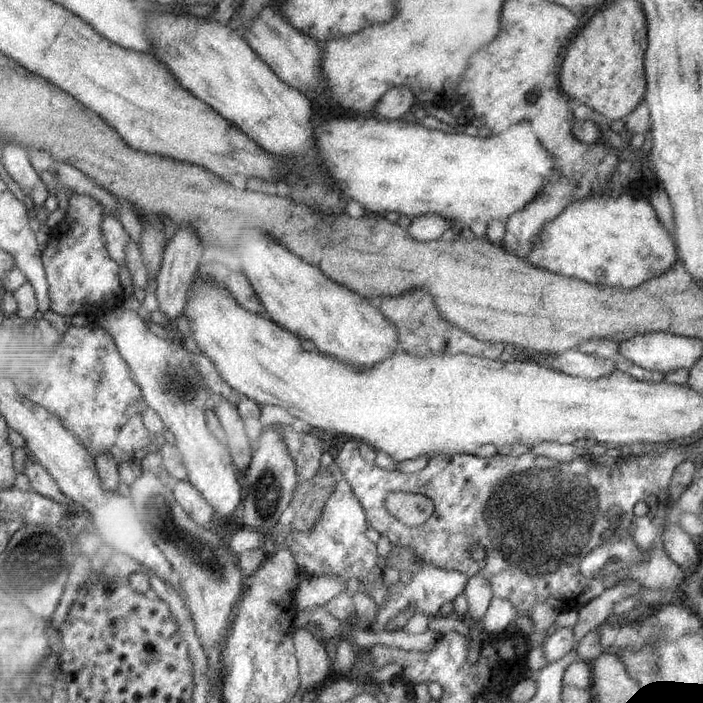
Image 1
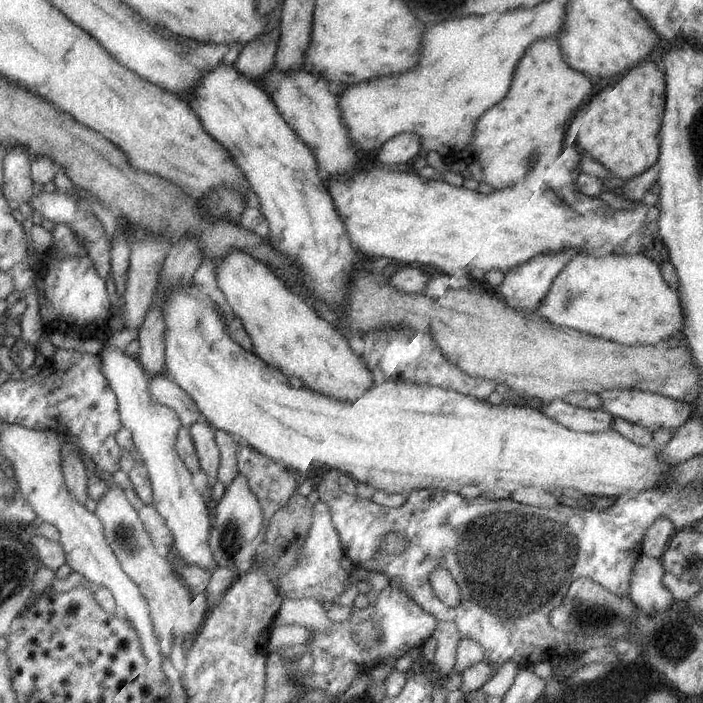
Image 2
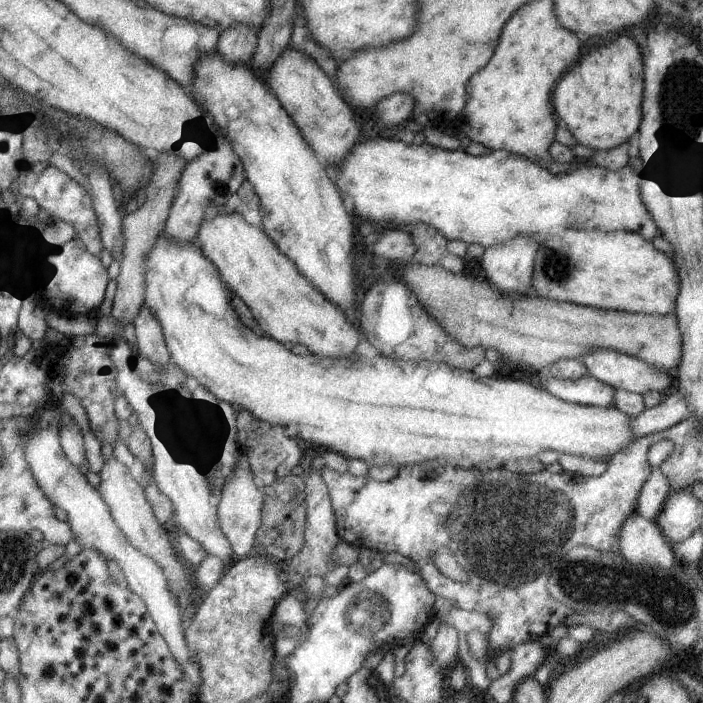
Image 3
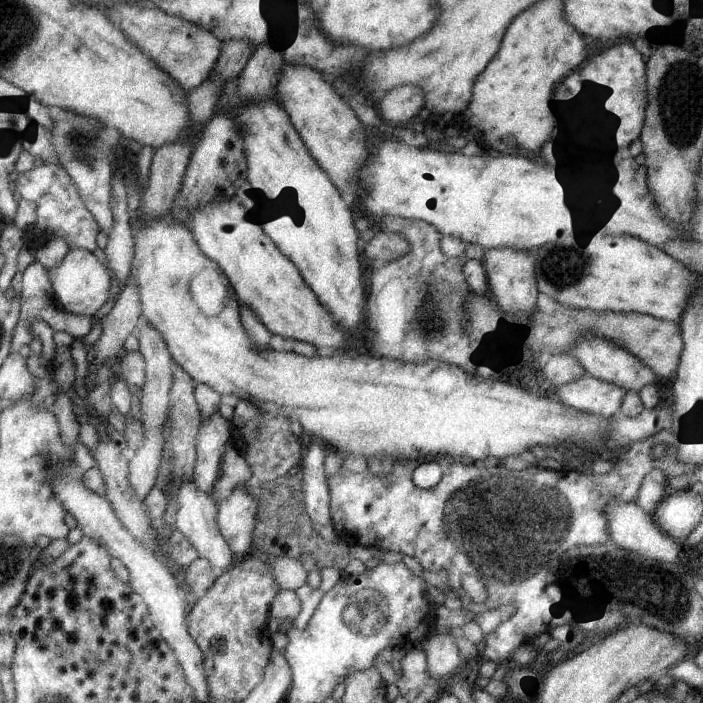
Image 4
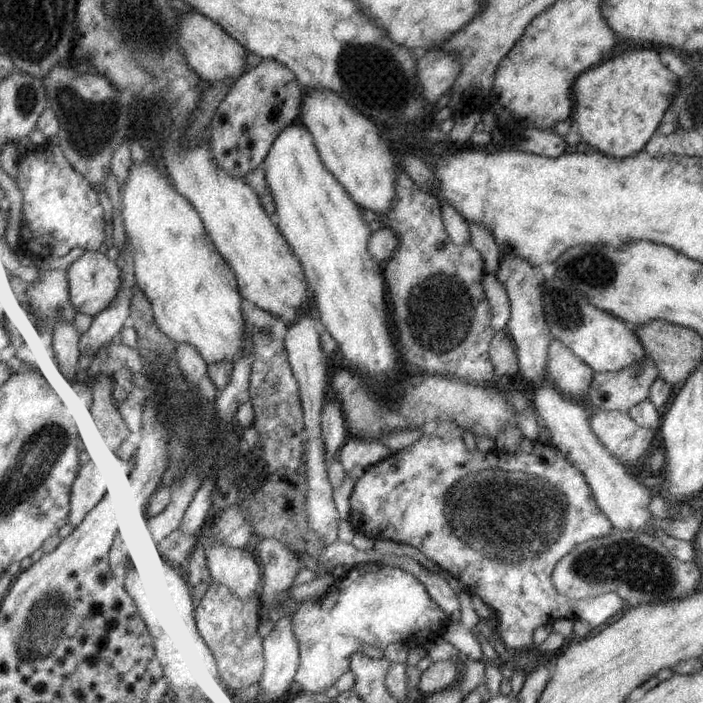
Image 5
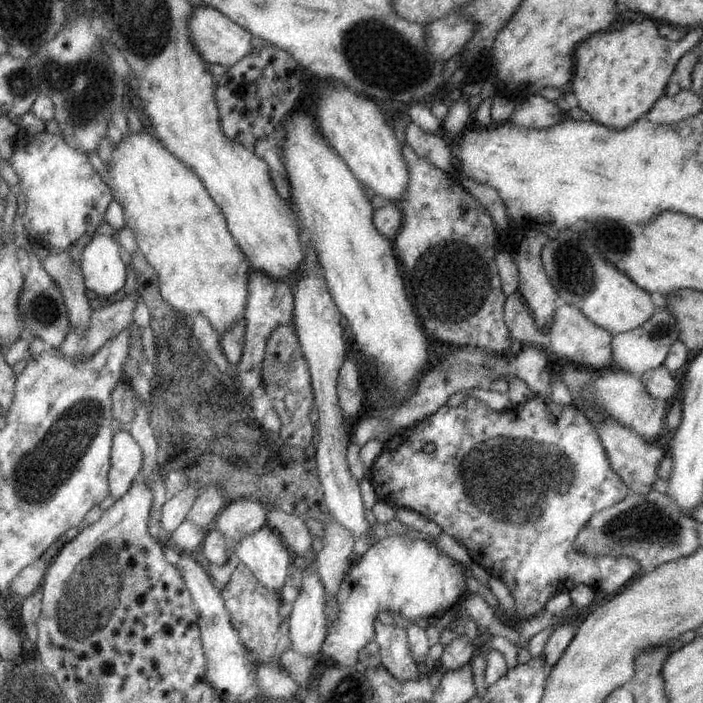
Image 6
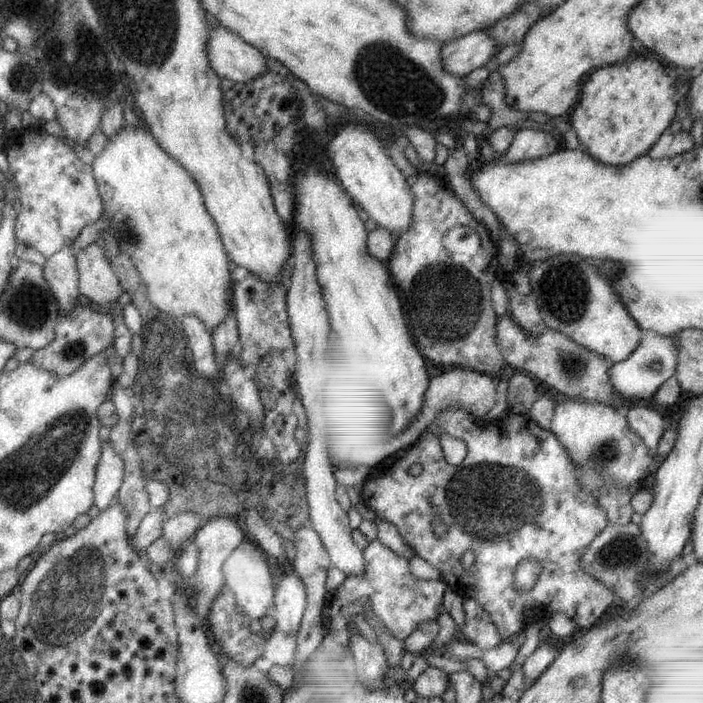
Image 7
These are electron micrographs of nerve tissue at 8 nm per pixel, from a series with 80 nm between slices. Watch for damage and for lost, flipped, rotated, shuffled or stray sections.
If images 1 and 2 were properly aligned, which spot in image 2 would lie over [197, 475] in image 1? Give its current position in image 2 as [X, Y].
[168, 505]

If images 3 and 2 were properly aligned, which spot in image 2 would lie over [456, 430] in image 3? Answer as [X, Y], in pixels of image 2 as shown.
[463, 455]

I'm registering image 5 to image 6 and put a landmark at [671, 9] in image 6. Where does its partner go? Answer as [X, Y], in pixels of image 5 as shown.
[677, 43]

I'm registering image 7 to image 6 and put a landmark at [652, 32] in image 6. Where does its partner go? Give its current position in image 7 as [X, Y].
[656, 66]

